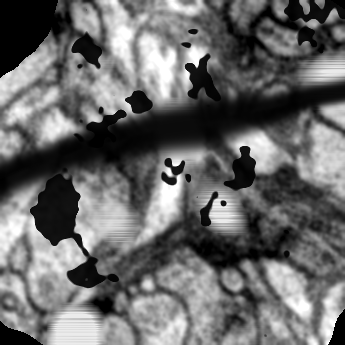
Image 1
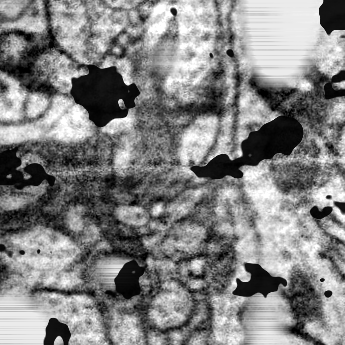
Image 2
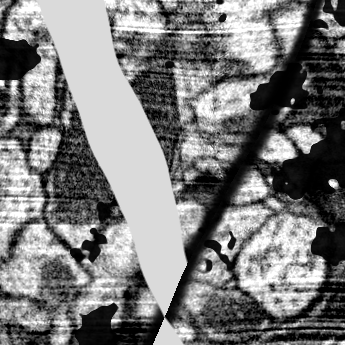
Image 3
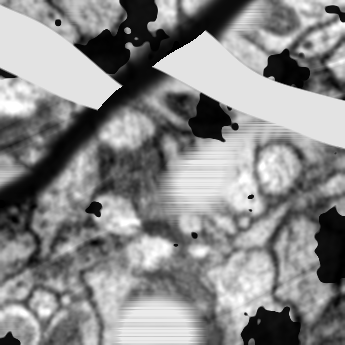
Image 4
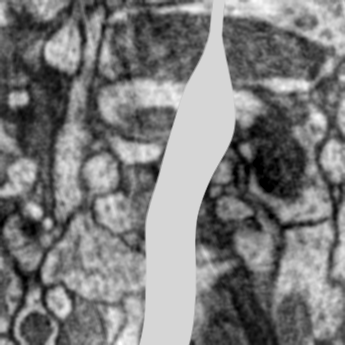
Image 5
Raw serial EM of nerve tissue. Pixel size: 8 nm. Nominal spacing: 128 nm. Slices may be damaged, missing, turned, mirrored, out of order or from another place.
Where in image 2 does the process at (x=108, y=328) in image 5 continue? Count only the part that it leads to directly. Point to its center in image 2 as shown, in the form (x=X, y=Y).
(x=0, y=93)

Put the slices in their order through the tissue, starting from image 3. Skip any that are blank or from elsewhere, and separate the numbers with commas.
3, 5, 4, 2, 1

